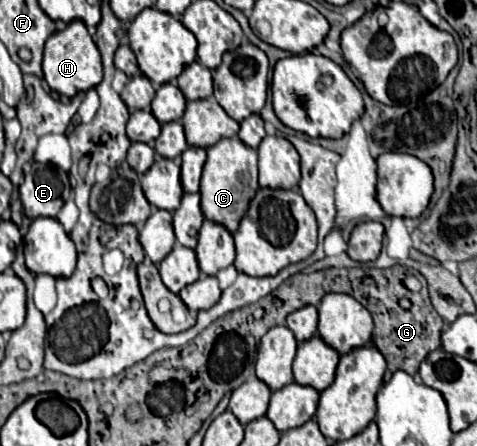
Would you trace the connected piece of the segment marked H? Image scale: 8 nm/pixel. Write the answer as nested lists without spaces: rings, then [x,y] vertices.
[[[72,21],[64,31],[54,33],[46,41],[42,69],[44,69],[44,79],[50,85],[50,89],[62,97],[68,97],[68,99],[72,99],[80,91],[94,89],[102,81],[100,51],[82,21]]]

